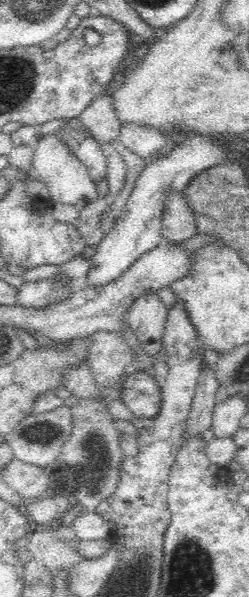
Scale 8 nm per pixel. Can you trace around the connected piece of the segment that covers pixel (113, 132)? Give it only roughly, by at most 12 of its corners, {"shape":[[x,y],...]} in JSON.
{"shape":[[112,96],[94,98],[78,118],[101,147],[122,122]]}

